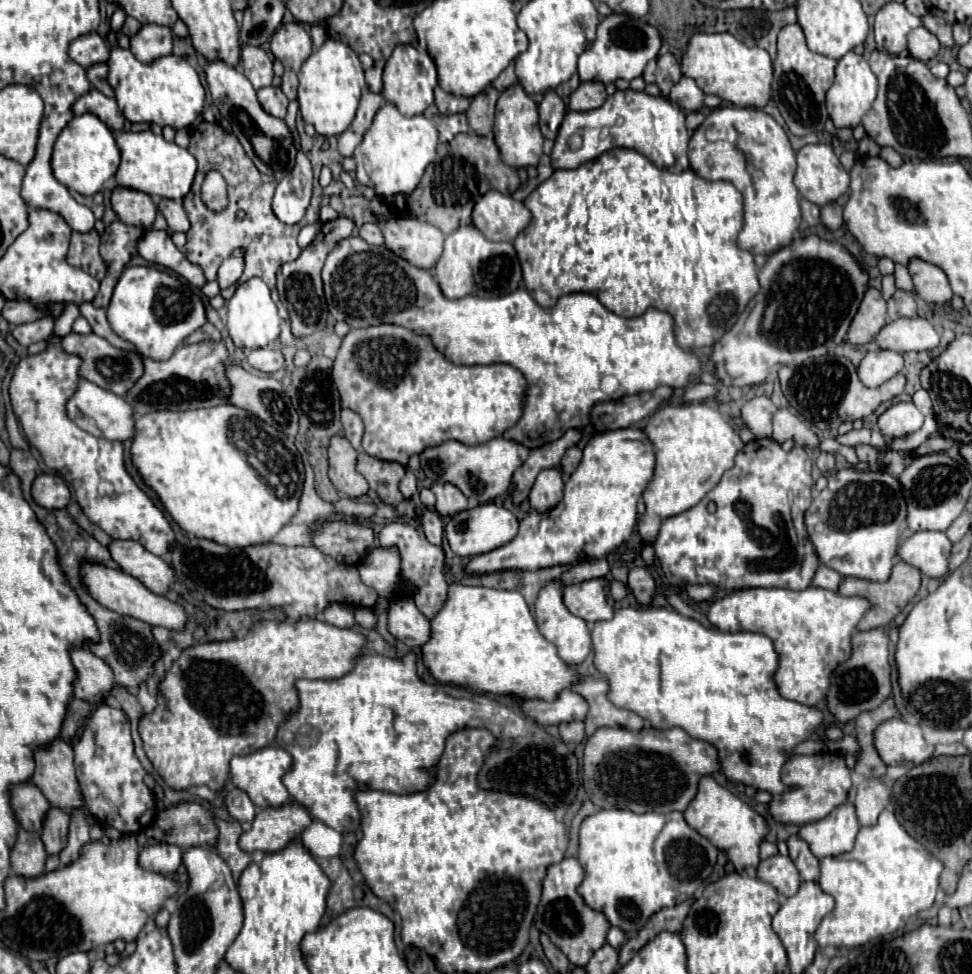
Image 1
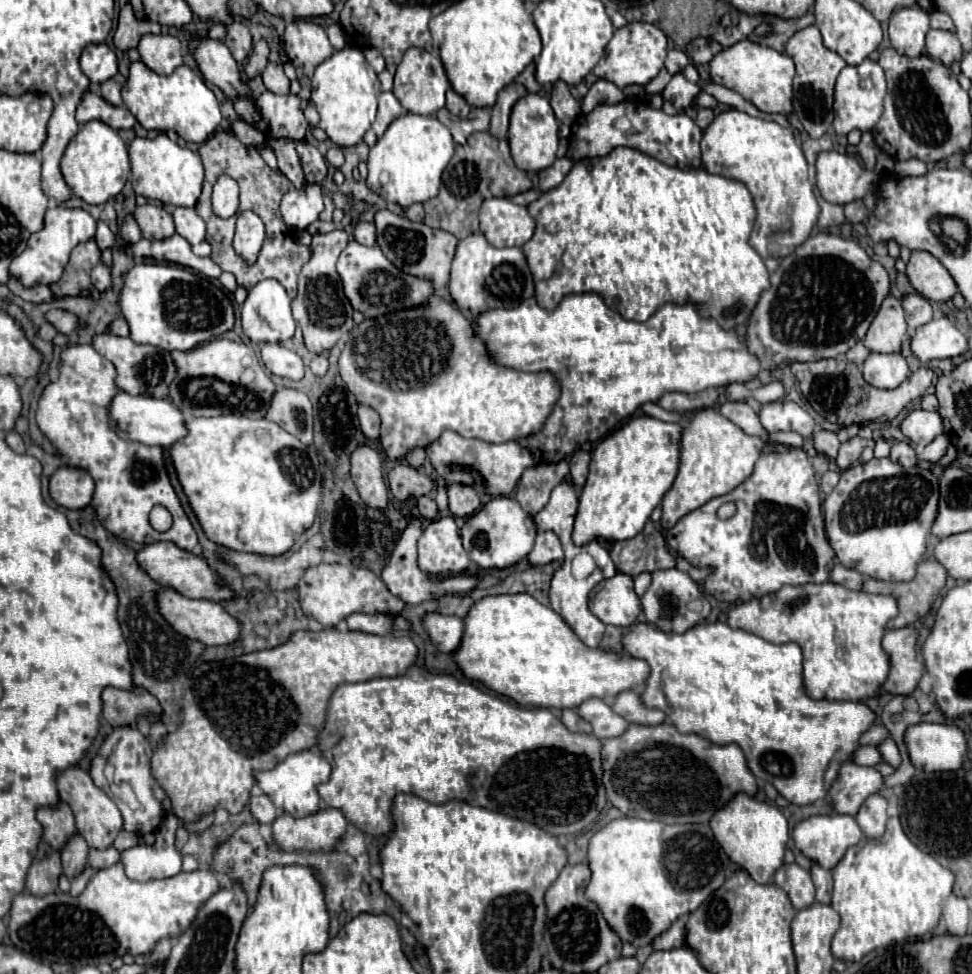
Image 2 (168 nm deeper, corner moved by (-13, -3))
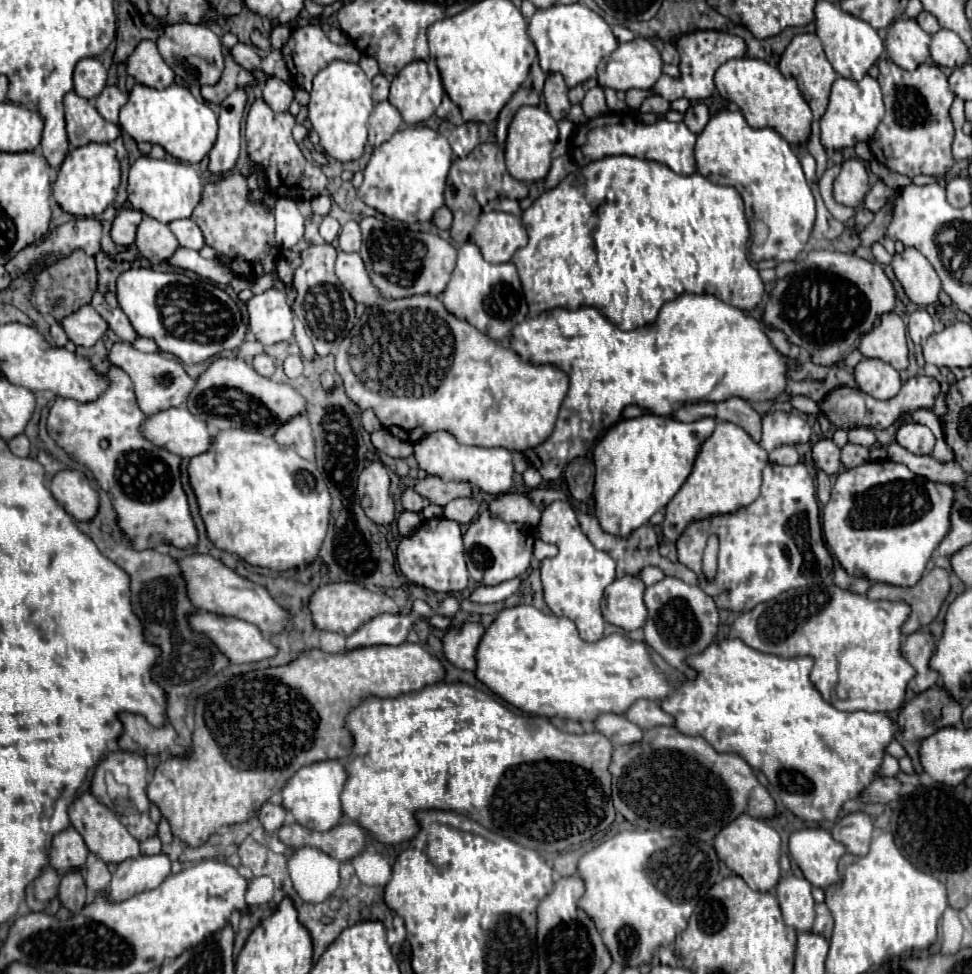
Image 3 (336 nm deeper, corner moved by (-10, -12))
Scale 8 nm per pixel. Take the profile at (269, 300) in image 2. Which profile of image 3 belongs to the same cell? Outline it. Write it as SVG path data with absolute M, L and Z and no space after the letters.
M276 288L252 296L246 308L250 332L260 344L270 346L292 338L294 334L292 312L286 302L286 296Z

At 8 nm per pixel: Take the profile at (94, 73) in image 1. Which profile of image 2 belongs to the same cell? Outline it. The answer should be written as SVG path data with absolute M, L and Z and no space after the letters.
M117 77L101 83L99 93L101 93L101 97L103 97L107 103L111 103L111 105L115 105L115 107L121 107L121 105L123 105L123 99L121 99L121 83L117 81Z

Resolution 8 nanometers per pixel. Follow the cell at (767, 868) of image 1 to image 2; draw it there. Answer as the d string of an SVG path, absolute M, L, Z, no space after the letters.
M797 863L783 865L775 873L773 881L789 895L789 899L797 911L815 903L815 887L813 887L811 875Z

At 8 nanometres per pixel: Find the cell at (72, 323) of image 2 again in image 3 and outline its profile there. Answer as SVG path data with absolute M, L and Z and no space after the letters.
M92 306L80 308L78 312L66 316L60 326L64 328L66 336L76 344L76 346L84 346L90 348L94 346L100 336L104 334L104 320L102 316L98 316L98 312Z

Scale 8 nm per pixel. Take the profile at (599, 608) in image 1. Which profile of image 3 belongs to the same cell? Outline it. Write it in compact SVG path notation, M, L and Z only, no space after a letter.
M638 576L616 578L604 592L602 600L604 620L622 630L642 628L646 622L646 606L642 600L644 590L646 586Z

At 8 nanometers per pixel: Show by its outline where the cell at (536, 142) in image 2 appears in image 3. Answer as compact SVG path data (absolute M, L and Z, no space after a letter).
M522 106L510 122L506 138L506 168L508 172L522 182L544 180L552 164L552 148L558 138L558 126L554 118L538 106Z

